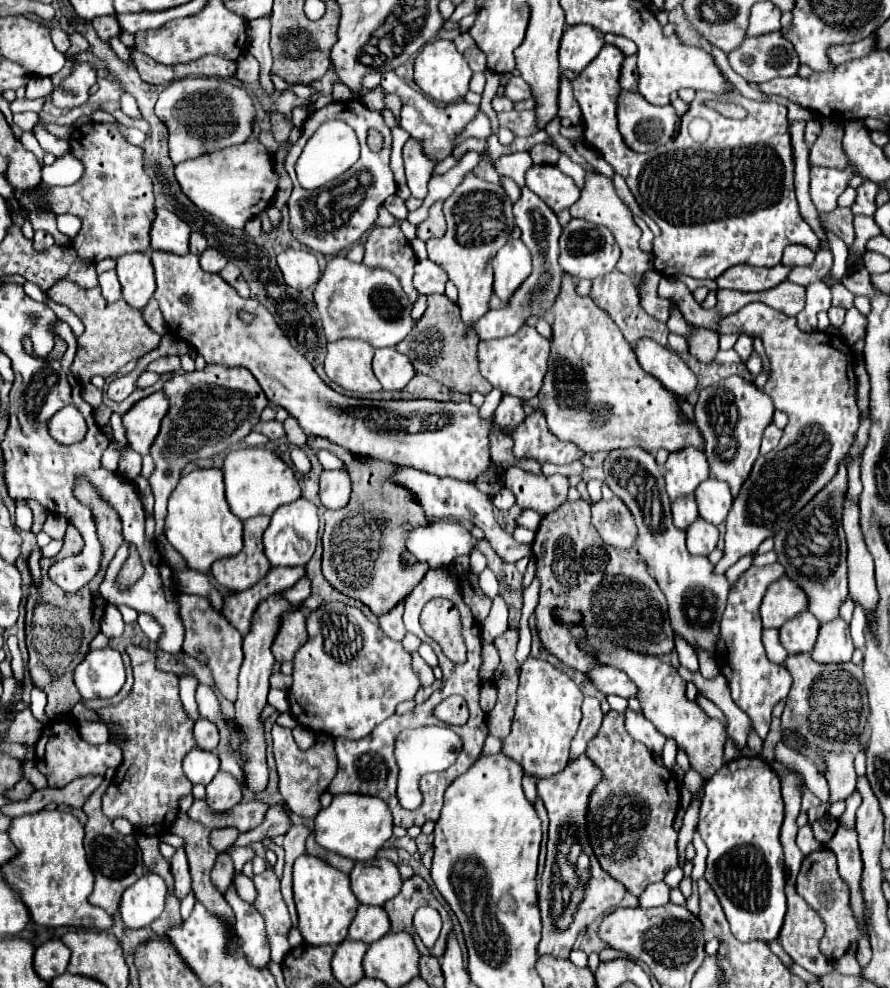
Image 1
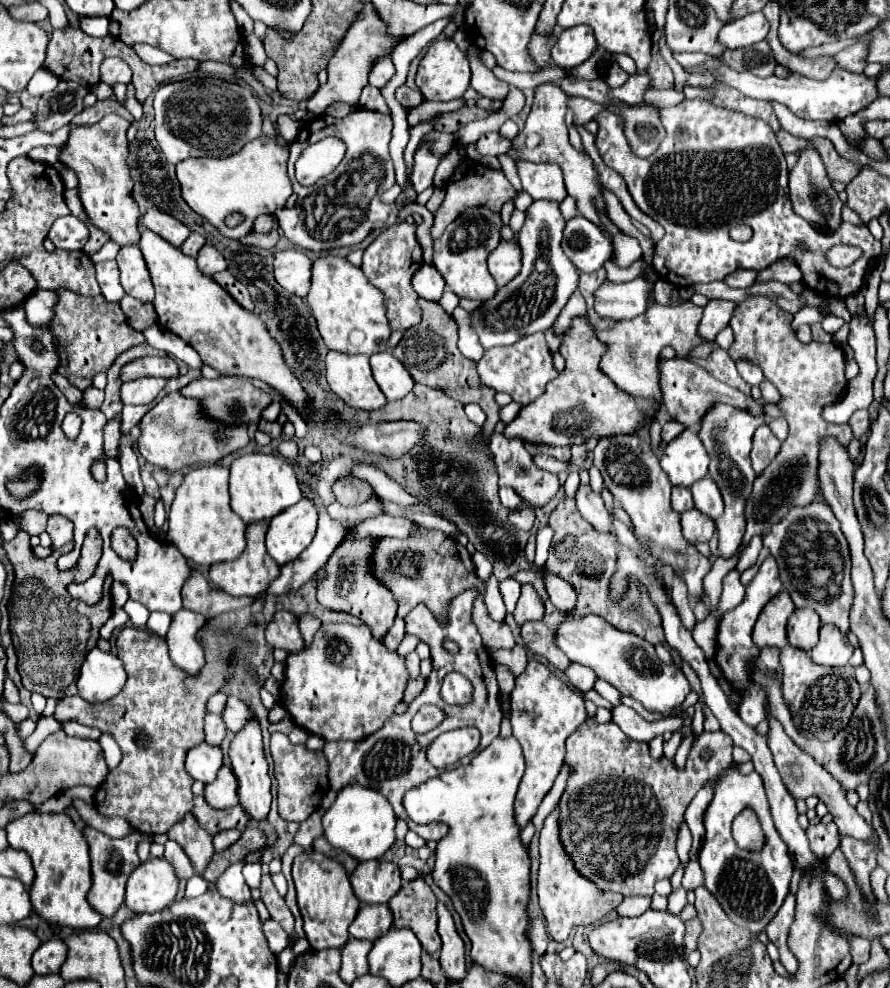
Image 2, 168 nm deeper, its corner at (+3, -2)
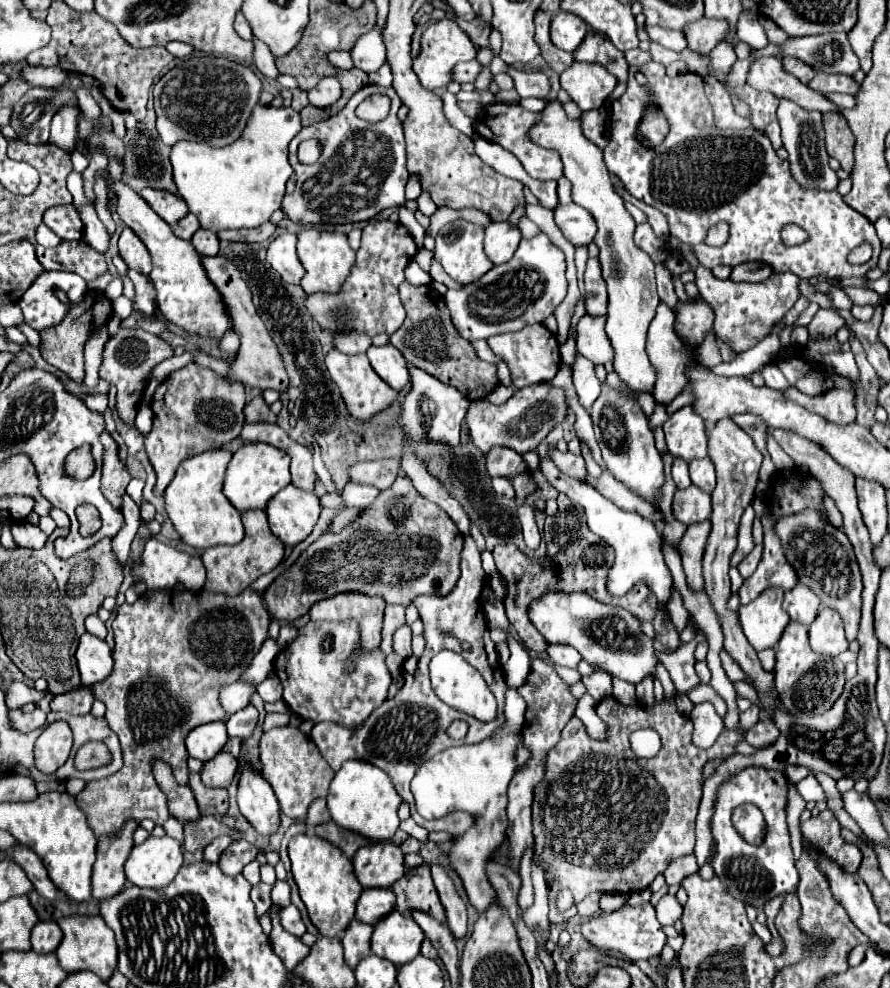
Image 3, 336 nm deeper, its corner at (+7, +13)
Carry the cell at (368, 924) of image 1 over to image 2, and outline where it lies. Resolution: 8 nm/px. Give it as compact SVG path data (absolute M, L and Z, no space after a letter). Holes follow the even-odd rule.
M369 904L369 906L361 906L351 928L349 934L353 938L361 938L361 940L377 940L383 934L387 934L387 930L393 926L393 914L389 910L387 904Z

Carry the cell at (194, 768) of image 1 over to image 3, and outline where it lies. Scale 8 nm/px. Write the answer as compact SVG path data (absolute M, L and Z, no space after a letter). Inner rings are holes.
M213 721L213 723L205 723L205 725L195 727L187 735L185 745L187 745L189 757L195 757L199 761L209 761L223 749L225 741L227 741L225 723Z

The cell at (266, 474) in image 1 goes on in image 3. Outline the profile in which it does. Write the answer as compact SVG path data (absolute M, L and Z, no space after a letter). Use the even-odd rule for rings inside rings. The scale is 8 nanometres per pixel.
M245 443L233 453L233 459L227 465L223 493L239 511L265 509L267 501L289 483L291 483L291 473L289 473L287 453L267 443Z

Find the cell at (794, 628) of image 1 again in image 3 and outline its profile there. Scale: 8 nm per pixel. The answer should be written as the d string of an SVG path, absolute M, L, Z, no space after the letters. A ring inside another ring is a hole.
M797 583L793 589L785 591L783 609L789 613L789 617L793 621L799 621L803 625L811 625L817 617L819 605L821 605L819 597L815 597L815 593L811 593L811 589L807 589L805 585Z

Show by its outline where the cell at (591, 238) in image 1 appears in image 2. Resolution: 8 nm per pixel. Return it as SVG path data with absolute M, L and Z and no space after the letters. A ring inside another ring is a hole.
M575 216L567 222L563 230L561 248L581 272L593 272L601 268L613 252L611 242L601 234L595 224L591 224L583 216Z

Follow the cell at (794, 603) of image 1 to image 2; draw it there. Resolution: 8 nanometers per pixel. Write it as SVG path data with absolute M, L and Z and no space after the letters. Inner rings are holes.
M787 592L771 598L767 608L759 614L753 628L753 640L759 650L763 648L783 648L787 644L787 618L795 610L795 604Z

